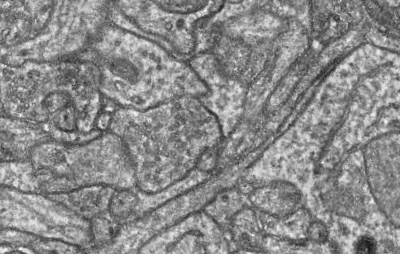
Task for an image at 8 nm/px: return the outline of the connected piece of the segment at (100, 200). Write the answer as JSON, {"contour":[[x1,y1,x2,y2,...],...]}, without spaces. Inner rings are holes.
{"contour":[[99,184,46,196,83,218,91,220,97,214,109,210,111,199,116,192,117,190,112,186]]}

